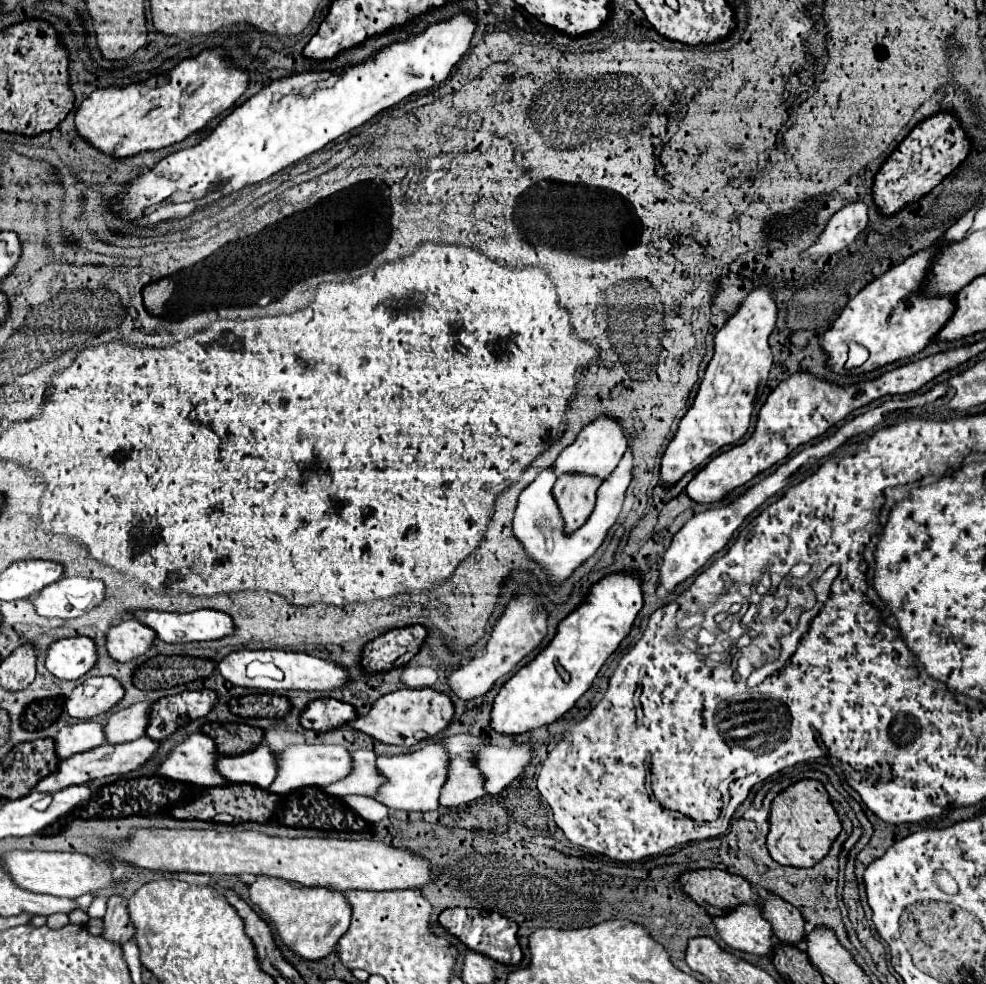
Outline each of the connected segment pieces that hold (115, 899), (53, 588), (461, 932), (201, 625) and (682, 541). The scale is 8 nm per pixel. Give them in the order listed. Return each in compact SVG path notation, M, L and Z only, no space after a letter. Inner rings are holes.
M113 895L107 901L107 913L103 917L103 933L99 937L105 937L109 941L115 941L123 945L133 937L133 925L127 915L125 899L119 895Z
M63 577L47 585L33 599L37 613L43 617L73 619L89 613L105 599L105 583L85 577Z
M445 909L437 921L447 933L457 937L471 951L479 951L481 955L487 955L489 959L505 965L517 965L521 961L521 949L517 943L517 925L513 925L511 919L499 913L477 909Z
M199 609L191 613L137 611L135 617L147 627L151 627L165 643L213 641L235 633L231 617L211 609Z
M885 401L883 405L871 409L871 411L863 413L863 415L857 415L857 417L849 419L849 421L847 421L845 425L841 425L833 435L825 437L823 441L819 441L819 443L815 443L815 445L811 445L811 447L801 449L797 455L793 455L791 459L787 459L785 463L781 463L769 477L765 477L765 479L759 481L757 485L749 487L749 489L747 489L745 493L741 493L735 501L693 515L693 517L681 527L681 531L673 537L669 549L665 551L663 565L661 565L661 585L663 585L667 591L673 591L675 585L679 585L679 583L685 581L687 577L691 577L697 569L701 569L715 553L719 553L719 551L727 545L727 541L731 539L731 535L737 531L737 527L745 521L745 517L747 517L749 513L753 513L753 511L755 511L761 503L765 503L769 497L781 493L781 491L787 487L789 477L791 477L797 469L801 469L801 467L805 467L805 465L811 465L813 461L817 461L817 459L821 459L821 457L833 453L833 451L835 451L843 441L847 441L851 435L863 433L863 431L867 431L867 429L871 429L871 427L875 427L875 425L881 425L881 423L885 421L885 415L893 413L891 409L893 409L895 403L897 403L897 401Z

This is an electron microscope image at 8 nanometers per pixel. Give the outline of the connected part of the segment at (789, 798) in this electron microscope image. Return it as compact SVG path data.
M801 779L783 789L771 803L767 849L779 865L813 867L827 855L839 831L841 821L831 805L829 793L825 791L823 783L815 779Z

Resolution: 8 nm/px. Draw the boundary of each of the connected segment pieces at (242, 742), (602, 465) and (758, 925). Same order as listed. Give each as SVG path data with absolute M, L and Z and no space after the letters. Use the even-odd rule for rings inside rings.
M207 723L203 727L203 733L217 743L221 755L241 755L253 751L265 739L263 729L243 723Z
M597 415L591 423L587 423L579 431L577 439L559 453L559 457L555 461L555 471L557 471L557 475L573 471L573 473L599 475L601 479L605 479L617 467L625 449L627 449L627 437L625 437L621 421L611 415Z
M739 905L725 917L713 917L713 925L719 939L737 951L769 955L777 943L777 939L773 941L771 925L755 905Z

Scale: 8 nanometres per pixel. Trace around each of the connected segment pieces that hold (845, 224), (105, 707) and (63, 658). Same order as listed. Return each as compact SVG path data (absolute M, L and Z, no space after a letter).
M863 201L847 203L827 221L825 229L817 235L815 243L803 251L803 257L831 257L841 249L849 247L855 241L855 237L865 229L867 215L869 207Z
M89 677L71 693L67 701L67 713L75 719L93 719L101 713L107 713L123 697L125 689L115 677Z
M89 637L59 639L47 653L47 669L65 681L73 681L91 671L97 663L97 645Z

